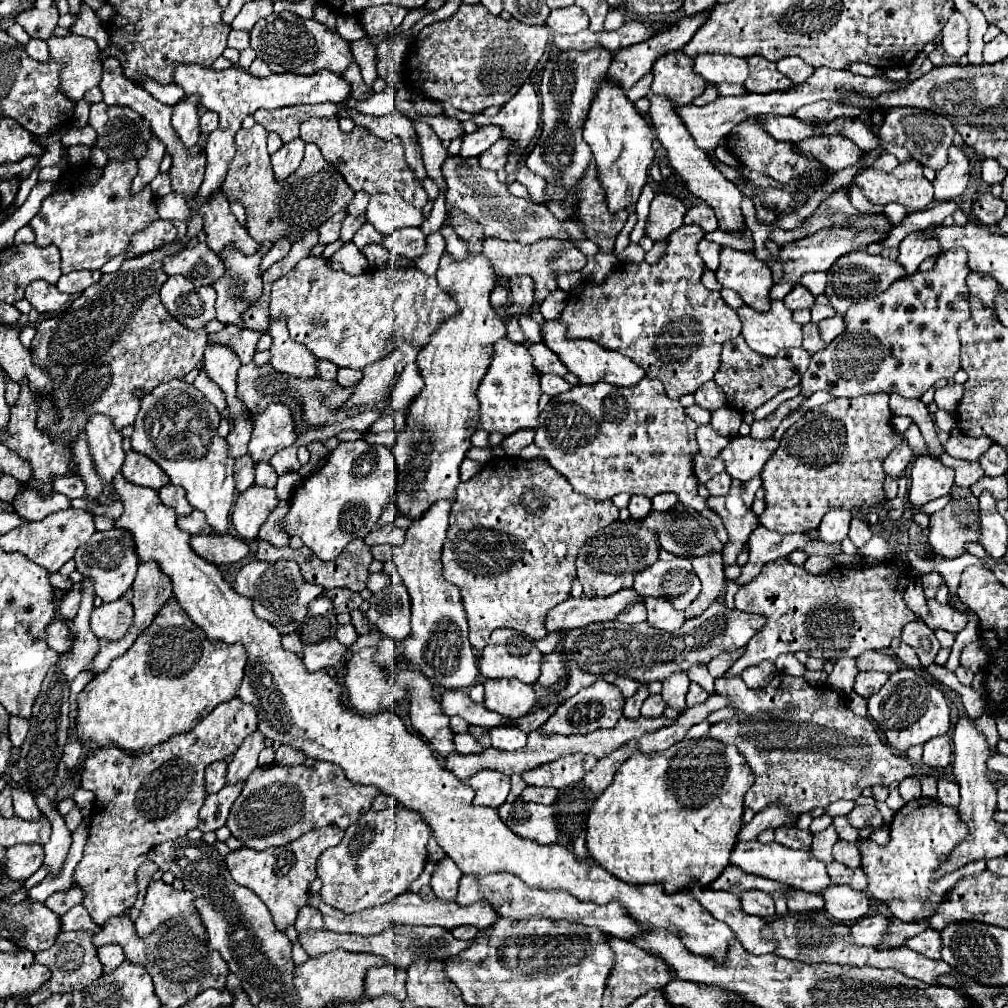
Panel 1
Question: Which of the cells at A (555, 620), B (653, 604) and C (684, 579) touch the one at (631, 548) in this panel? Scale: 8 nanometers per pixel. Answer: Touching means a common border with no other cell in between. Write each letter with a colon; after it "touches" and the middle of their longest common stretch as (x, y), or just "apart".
A: touches (607, 595)
B: apart
C: touches (640, 571)

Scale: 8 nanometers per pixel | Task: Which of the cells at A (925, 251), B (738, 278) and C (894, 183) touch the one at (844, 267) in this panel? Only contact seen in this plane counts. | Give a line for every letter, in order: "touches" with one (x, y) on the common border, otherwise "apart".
A: touches (902, 266)
B: apart
C: apart

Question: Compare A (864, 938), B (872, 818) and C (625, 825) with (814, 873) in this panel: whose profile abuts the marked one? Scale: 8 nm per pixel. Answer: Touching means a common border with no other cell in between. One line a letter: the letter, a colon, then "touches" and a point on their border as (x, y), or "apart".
A: apart
B: apart
C: touches (731, 852)

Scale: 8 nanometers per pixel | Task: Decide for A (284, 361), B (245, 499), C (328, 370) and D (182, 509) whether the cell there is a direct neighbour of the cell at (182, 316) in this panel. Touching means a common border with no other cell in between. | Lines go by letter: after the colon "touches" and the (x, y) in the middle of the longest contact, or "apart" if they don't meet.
A: apart
B: apart
C: apart
D: apart

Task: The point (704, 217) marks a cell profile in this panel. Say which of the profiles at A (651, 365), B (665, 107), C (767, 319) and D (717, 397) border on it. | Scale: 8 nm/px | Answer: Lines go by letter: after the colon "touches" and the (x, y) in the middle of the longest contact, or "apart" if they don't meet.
A: touches (697, 225)
B: touches (713, 211)
C: apart
D: apart

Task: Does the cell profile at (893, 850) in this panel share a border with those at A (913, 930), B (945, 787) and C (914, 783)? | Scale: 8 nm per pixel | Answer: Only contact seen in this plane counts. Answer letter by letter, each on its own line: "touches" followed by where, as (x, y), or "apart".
A: touches (909, 921)
B: touches (945, 804)
C: touches (914, 799)

